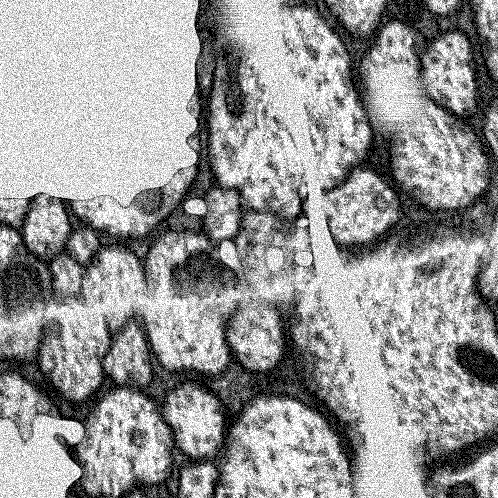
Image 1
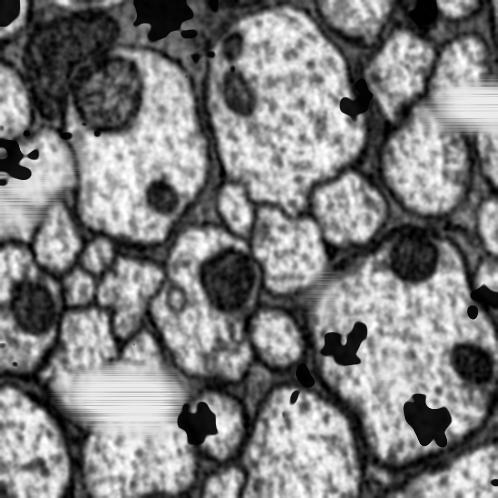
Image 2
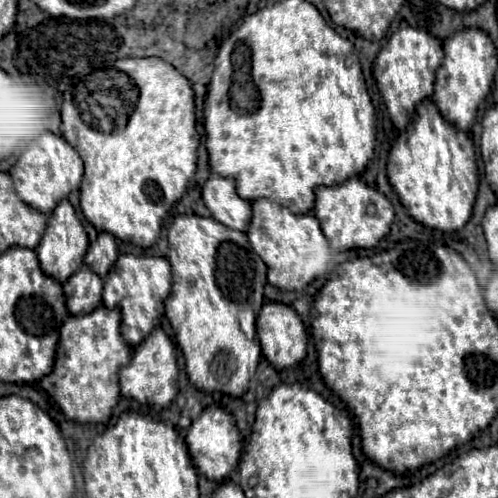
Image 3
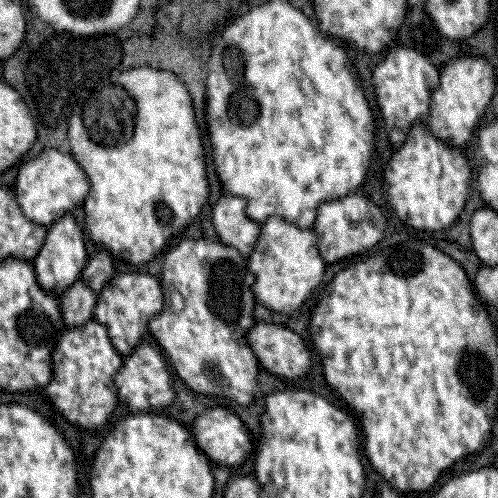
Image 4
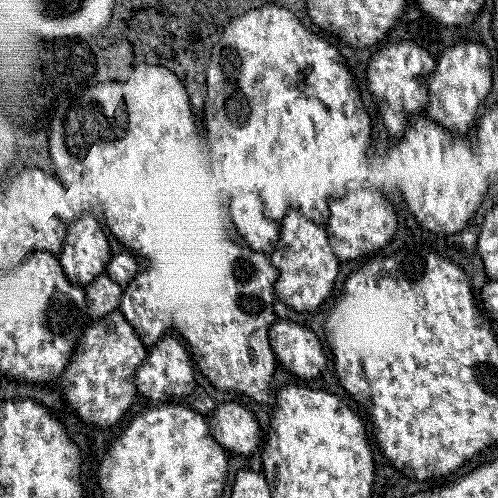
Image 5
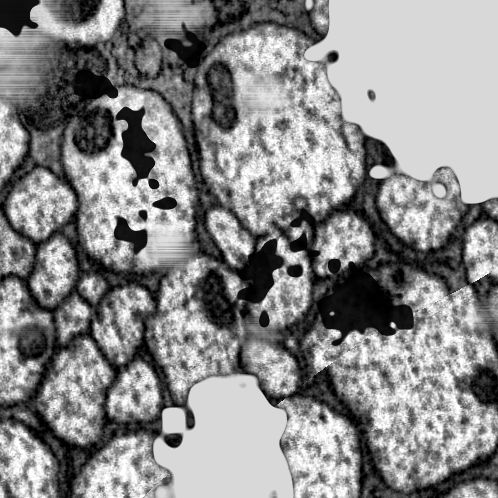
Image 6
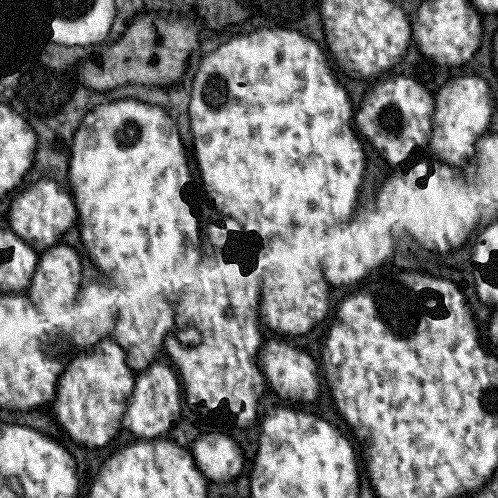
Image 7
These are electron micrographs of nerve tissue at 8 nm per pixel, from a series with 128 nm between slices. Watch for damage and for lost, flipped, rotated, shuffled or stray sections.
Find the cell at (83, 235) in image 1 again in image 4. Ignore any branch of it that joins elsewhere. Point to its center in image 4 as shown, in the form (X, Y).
(100, 270)

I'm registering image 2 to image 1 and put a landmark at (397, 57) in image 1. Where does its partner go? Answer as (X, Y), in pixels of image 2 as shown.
(403, 55)

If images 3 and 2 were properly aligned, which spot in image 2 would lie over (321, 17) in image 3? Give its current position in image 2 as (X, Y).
(313, 27)

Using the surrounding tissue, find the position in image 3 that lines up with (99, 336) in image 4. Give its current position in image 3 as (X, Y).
(109, 331)

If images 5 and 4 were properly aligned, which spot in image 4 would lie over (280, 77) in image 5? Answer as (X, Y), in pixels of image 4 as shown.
(286, 78)

